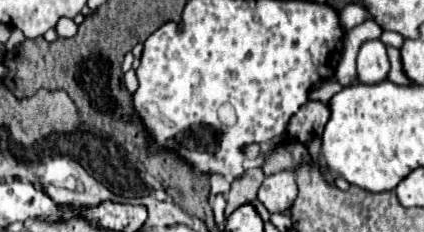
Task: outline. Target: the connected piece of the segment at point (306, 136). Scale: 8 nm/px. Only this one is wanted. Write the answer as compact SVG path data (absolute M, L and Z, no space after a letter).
M307 101L295 115L289 119L285 135L293 135L299 143L309 143L319 137L325 123L329 121L329 107L319 101Z

